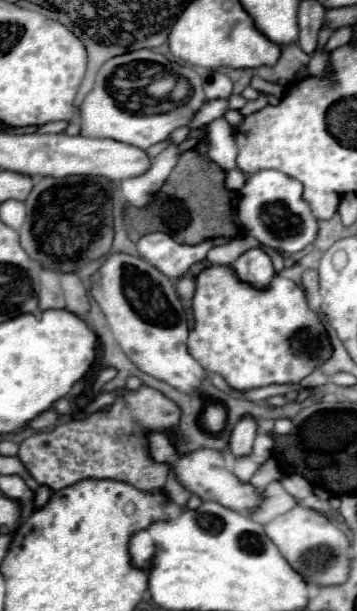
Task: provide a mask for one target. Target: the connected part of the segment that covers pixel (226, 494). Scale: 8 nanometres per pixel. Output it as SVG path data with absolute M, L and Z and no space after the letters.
M153 434L153 458L157 458L157 462L173 462L179 482L187 490L197 494L201 500L215 500L237 512L255 510L261 504L261 498L253 490L253 486L239 482L239 478L225 468L223 454L217 450L197 450L193 454L179 456L179 452L173 450L173 446L169 446L169 438L165 438L165 434Z

